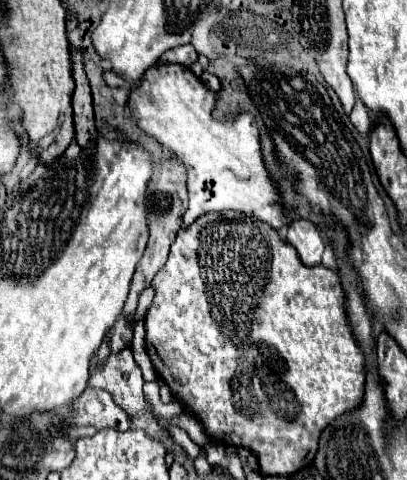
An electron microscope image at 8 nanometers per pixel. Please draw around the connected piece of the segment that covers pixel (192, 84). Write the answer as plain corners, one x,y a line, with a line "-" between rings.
154,65
152,69
146,71
146,77
142,77
140,87
130,93
128,107
132,111
132,121
152,139
156,139
160,145
164,145
182,165
186,167
186,187
188,187
188,197
190,205
184,213
184,225
190,227
198,217
206,213
216,213
216,211
240,211
244,215
256,217
272,229
280,229
284,223
292,219
292,213
284,217
282,207
278,205
276,189
274,183
268,177
268,171
262,163
260,157
260,139
258,139
258,127
252,121
250,113
242,113
236,121
216,121
212,119
212,107
214,107
216,95
210,93
202,81
182,65

